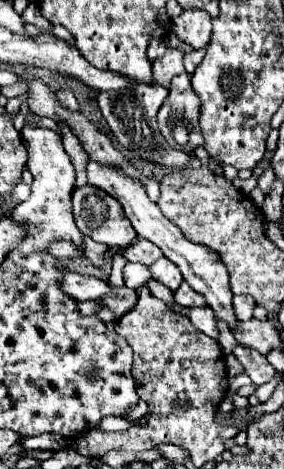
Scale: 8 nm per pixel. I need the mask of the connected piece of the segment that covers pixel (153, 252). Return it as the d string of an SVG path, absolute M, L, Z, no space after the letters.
M136 239L128 251L126 251L126 259L132 263L144 263L144 265L152 265L156 259L162 257L160 247L156 247L154 243L148 243L144 239Z

